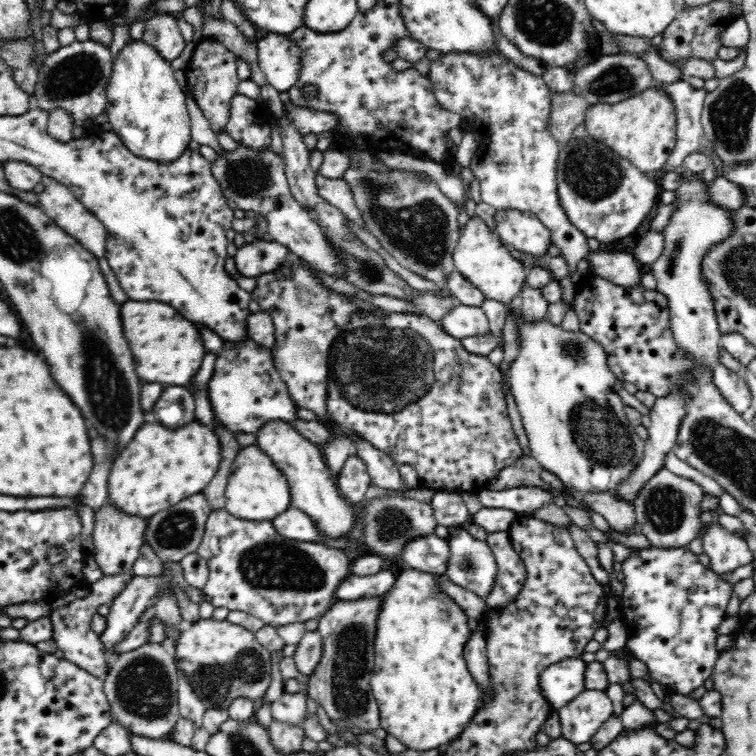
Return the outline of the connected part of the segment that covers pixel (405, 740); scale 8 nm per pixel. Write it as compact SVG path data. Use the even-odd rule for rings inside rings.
M407 568L397 575L394 587L383 595L376 620L375 666L370 676L371 689L380 709L381 727L396 736L410 750L420 753L456 740L472 720L482 698L464 659L464 644L472 636L471 620L464 609L442 592L438 576Z

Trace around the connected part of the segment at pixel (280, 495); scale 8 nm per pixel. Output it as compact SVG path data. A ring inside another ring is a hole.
M258 445L241 447L224 489L225 510L240 520L271 522L291 507L288 481L276 463Z

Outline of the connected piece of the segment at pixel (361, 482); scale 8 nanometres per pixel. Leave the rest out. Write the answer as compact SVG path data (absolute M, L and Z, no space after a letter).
M354 454L346 459L336 483L344 499L357 507L365 502L364 494L372 482L365 462Z

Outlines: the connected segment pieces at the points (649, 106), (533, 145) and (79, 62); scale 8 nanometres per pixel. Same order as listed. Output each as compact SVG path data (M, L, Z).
M648 88L617 104L596 104L584 114L585 134L608 145L646 174L660 173L676 144L676 111L672 98L662 88Z
M454 52L454 54L440 54L431 62L429 79L438 103L446 110L460 115L461 122L468 124L474 132L482 135L479 149L472 156L470 171L480 184L481 200L494 206L496 210L516 209L530 210L534 212L542 224L550 231L554 246L561 250L561 257L568 265L568 274L558 281L562 288L562 301L572 303L575 298L576 288L571 277L580 260L588 260L589 266L593 266L594 273L616 285L622 287L635 287L641 284L640 278L644 268L640 266L633 254L627 251L598 251L588 246L588 237L573 226L564 209L561 207L558 194L557 168L559 158L559 143L550 133L548 124L551 116L552 93L545 84L542 76L533 75L522 68L518 68L512 60L500 52L492 52L488 56L475 56L466 52Z
M89 39L85 42L75 41L70 46L61 46L36 68L37 84L34 94L30 96L31 107L42 108L48 114L53 108L62 107L72 115L72 123L91 123L105 112L106 90L113 74L113 60L109 47Z

